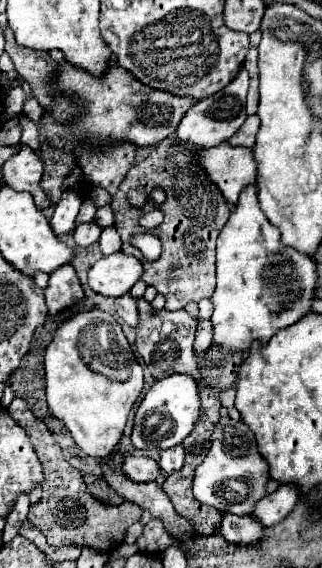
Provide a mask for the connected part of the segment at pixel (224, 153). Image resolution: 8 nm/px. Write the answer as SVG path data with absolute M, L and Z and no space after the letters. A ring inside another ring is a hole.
M228 142L202 150L202 166L212 182L222 190L228 204L236 204L240 190L256 180L252 150L242 146L234 148Z

